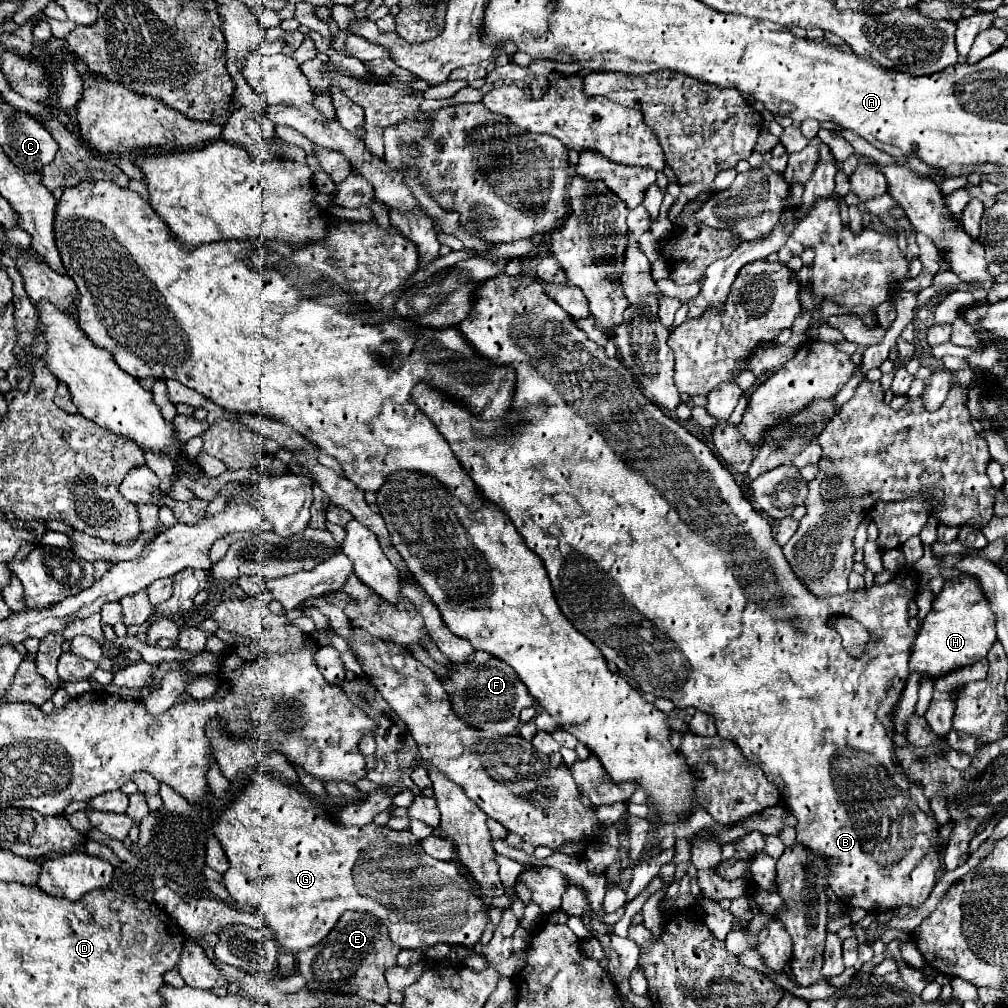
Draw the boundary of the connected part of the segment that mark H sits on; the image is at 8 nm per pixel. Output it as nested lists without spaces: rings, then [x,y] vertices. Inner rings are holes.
[[[956,571],[956,577],[948,579],[942,591],[936,595],[932,611],[926,615],[922,627],[918,629],[918,637],[912,645],[910,671],[940,677],[956,667],[976,663],[976,659],[984,659],[994,641],[996,617],[986,593],[980,587],[980,581],[974,575]]]

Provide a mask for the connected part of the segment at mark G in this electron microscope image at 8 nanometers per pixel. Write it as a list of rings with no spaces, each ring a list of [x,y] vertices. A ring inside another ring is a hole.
[[[256,775],[212,827],[230,861],[230,869],[224,873],[224,887],[234,901],[262,913],[274,939],[284,949],[298,953],[320,943],[348,907],[374,909],[370,913],[384,923],[390,941],[402,949],[428,951],[434,943],[474,945],[480,941],[486,927],[486,903],[476,895],[454,861],[438,861],[426,855],[410,831],[392,831],[374,823],[340,829],[332,820],[331,814],[322,806],[312,805],[300,789],[288,787],[288,783],[272,779],[272,775]],[[348,899],[354,899],[354,905],[348,905]]]

